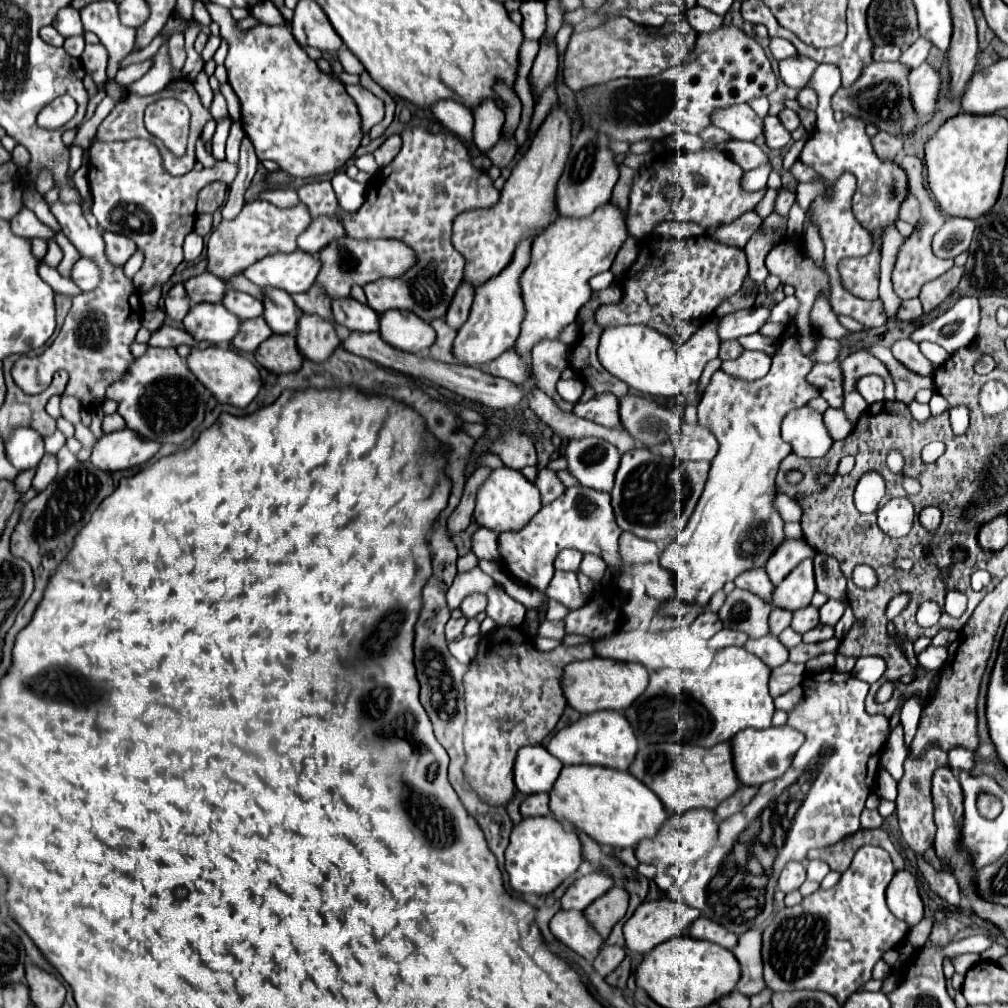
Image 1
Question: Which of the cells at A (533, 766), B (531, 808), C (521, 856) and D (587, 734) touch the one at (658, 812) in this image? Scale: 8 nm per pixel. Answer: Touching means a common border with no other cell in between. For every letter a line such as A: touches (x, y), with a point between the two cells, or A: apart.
A: touches (556, 779)
B: touches (549, 804)
C: touches (559, 820)
D: touches (597, 765)

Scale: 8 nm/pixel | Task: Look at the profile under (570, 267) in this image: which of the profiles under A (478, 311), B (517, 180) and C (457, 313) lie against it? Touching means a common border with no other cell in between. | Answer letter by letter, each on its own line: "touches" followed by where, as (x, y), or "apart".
A: touches (520, 293)
B: touches (546, 227)
C: apart

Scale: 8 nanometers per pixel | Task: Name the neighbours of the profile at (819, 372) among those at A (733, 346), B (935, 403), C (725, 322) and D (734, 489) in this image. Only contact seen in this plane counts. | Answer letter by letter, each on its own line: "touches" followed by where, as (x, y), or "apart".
A: apart
B: apart
C: apart
D: touches (810, 382)

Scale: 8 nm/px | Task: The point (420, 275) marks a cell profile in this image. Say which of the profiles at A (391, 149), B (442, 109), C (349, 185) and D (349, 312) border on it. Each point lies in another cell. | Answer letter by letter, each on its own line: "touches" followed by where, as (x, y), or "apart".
A: touches (397, 152)
B: touches (456, 135)
C: touches (360, 205)
D: touches (372, 309)

